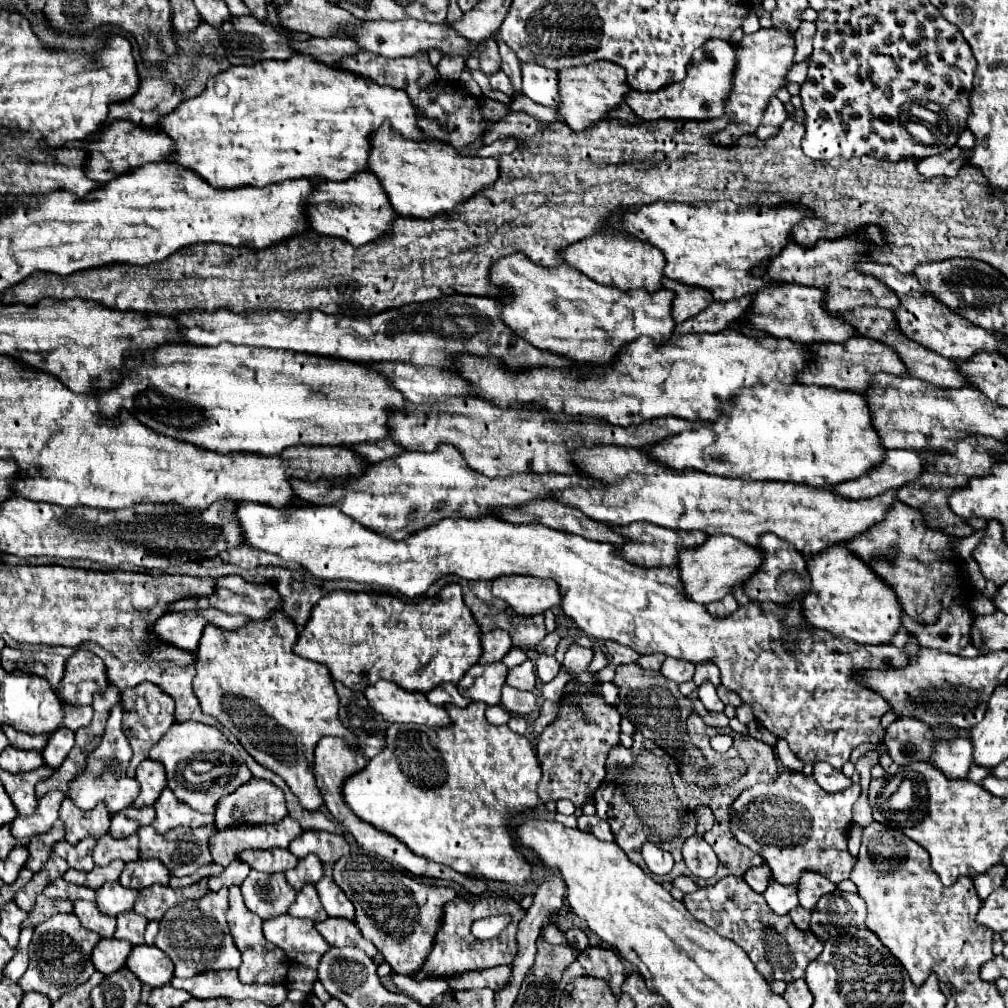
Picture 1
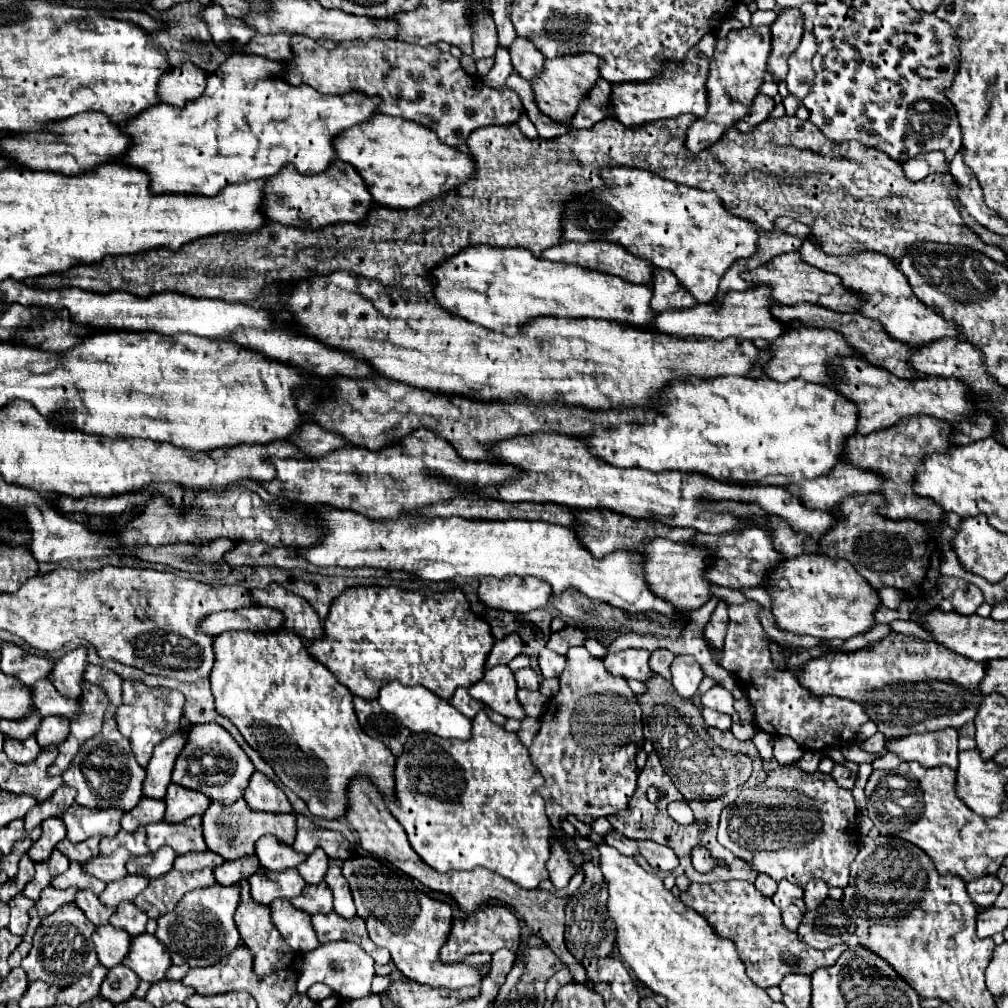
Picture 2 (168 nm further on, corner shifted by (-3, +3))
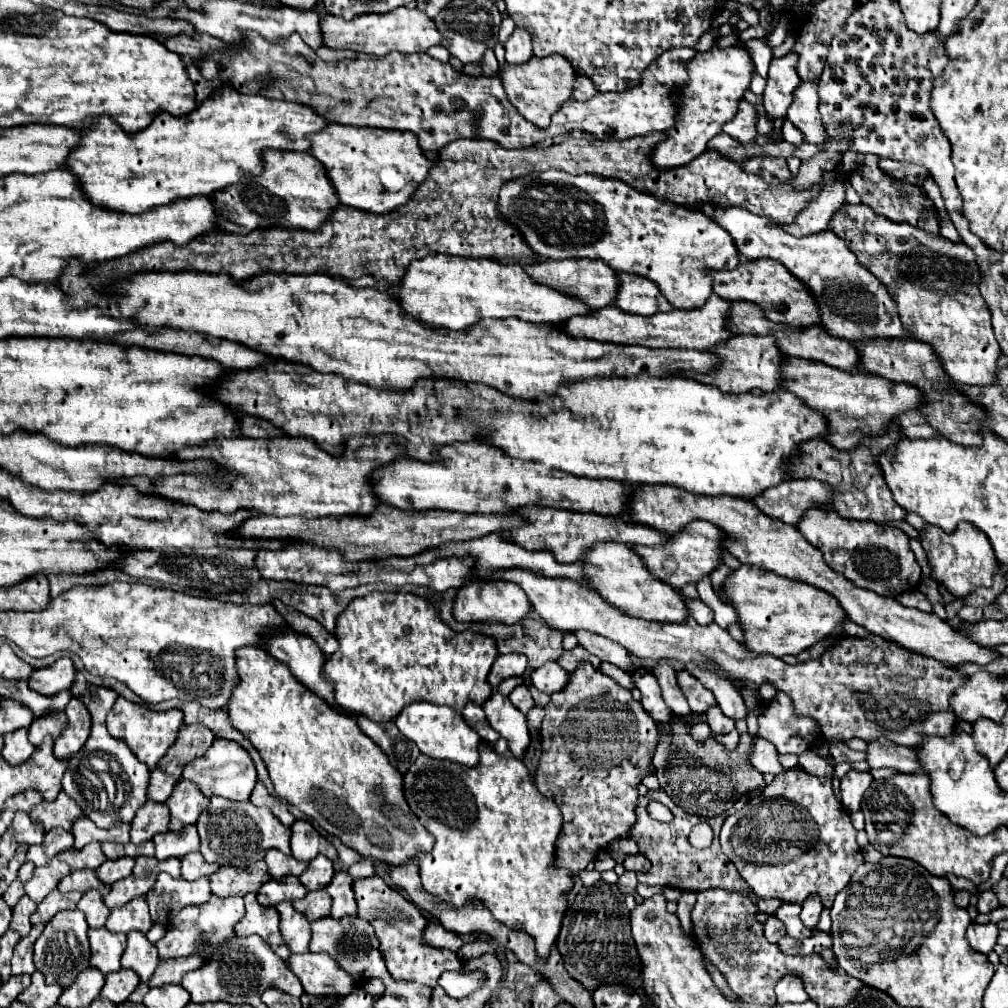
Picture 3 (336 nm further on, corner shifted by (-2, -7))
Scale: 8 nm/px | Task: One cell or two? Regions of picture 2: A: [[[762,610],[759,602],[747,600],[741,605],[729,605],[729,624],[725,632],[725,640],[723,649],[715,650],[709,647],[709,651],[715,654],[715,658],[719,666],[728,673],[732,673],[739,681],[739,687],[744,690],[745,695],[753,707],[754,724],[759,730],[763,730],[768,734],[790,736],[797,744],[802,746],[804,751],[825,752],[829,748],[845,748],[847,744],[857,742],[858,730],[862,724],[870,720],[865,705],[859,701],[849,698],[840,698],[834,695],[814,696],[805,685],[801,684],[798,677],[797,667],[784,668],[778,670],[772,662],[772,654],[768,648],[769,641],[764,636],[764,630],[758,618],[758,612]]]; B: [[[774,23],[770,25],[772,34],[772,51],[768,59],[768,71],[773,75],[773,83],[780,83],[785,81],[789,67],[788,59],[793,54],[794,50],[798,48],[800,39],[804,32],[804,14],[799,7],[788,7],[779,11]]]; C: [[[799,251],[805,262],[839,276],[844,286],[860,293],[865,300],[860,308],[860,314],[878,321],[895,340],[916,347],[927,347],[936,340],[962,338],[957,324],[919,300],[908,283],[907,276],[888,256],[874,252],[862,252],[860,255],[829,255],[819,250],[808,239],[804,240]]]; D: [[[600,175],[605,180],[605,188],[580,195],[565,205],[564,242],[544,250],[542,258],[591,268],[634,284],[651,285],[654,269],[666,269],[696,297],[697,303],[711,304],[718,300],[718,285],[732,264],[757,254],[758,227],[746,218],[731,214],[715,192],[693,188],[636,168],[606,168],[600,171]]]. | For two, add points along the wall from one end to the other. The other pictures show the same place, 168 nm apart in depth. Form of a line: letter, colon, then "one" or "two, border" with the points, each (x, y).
A: one
B: one
C: one
D: two, border (564, 241), (582, 242), (592, 239), (616, 241), (633, 255), (647, 259), (655, 267)

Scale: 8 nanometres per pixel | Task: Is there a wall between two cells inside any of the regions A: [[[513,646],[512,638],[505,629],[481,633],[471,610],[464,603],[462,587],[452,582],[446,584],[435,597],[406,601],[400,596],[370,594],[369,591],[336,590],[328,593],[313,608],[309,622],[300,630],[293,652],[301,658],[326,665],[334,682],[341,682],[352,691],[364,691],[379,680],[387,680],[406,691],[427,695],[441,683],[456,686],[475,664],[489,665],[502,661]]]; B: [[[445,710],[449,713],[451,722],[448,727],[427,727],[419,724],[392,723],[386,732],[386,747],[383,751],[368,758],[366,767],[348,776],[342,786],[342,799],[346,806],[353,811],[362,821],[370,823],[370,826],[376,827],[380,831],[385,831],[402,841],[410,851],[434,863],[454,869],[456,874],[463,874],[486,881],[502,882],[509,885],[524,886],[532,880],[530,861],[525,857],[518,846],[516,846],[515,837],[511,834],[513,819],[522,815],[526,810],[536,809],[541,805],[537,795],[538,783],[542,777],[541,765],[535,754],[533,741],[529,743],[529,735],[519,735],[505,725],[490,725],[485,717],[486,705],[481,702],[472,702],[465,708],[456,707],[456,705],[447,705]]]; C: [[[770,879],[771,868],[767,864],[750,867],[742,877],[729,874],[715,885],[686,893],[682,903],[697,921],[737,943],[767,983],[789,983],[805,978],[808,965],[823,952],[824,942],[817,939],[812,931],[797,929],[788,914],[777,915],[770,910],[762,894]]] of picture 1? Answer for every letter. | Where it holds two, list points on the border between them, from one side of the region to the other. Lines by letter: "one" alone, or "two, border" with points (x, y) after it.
A: two, border (482, 634), (480, 638), (481, 653), (477, 661), (478, 663)
B: one
C: two, border (741, 878), (751, 887), (761, 894)

